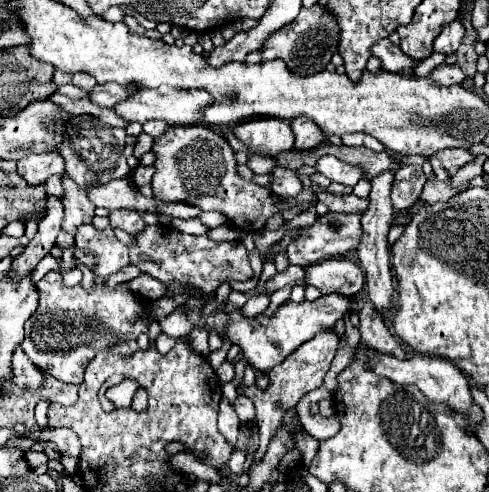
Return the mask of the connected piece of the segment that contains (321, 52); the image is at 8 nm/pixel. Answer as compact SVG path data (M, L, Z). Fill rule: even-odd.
M316 4L312 8L302 8L292 24L280 28L280 32L276 32L276 36L272 36L268 44L264 44L262 60L282 58L288 64L288 68L292 68L292 72L300 72L300 74L320 72L336 52L336 40L338 40L336 20L332 20L332 16L324 12L324 6Z

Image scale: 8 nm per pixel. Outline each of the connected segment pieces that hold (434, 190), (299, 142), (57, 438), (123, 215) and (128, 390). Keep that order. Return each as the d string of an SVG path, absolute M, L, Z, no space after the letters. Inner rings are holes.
M434 180L434 182L426 182L418 200L424 200L426 204L436 204L438 200L448 200L454 194L456 194L456 190L452 190L448 182Z
M300 116L300 118L292 120L290 126L292 126L292 132L296 136L294 150L304 152L304 150L310 150L310 148L314 148L314 146L318 146L322 142L324 134L320 132L320 128L316 128L316 124L312 124L312 120Z
M50 428L48 440L58 448L64 456L78 456L80 454L80 442L78 436L70 428Z
M128 208L112 210L108 218L110 218L110 226L112 228L122 228L128 234L136 234L136 232L144 230L144 226L146 226L144 220L140 218L140 214L134 212L134 210L128 210Z
M126 378L126 380L109 389L106 392L106 396L114 403L116 408L128 408L136 388L138 388L138 384L134 380Z

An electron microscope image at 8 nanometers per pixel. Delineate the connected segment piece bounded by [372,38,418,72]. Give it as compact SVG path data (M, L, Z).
M388 38L376 42L372 46L372 54L378 56L382 60L382 68L390 72L402 72L404 68L414 68L418 64L418 60L412 60L410 56L400 52L400 48L394 46Z

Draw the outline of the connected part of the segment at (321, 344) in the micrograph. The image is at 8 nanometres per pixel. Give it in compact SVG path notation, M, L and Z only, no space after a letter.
M332 332L316 334L312 340L304 342L300 348L296 348L284 362L280 362L278 366L274 366L272 370L266 372L266 376L270 380L266 390L260 390L256 386L248 386L244 390L244 394L256 406L256 422L258 422L258 434L260 434L260 446L254 452L254 462L260 460L260 456L264 456L264 452L268 448L268 440L272 440L272 432L276 432L276 428L282 424L284 414L290 408L296 408L298 400L304 394L308 394L308 392L312 392L312 390L322 386L324 374L330 370L330 362L332 362L332 358L336 354L338 342L340 342L340 338L336 334L332 334Z

